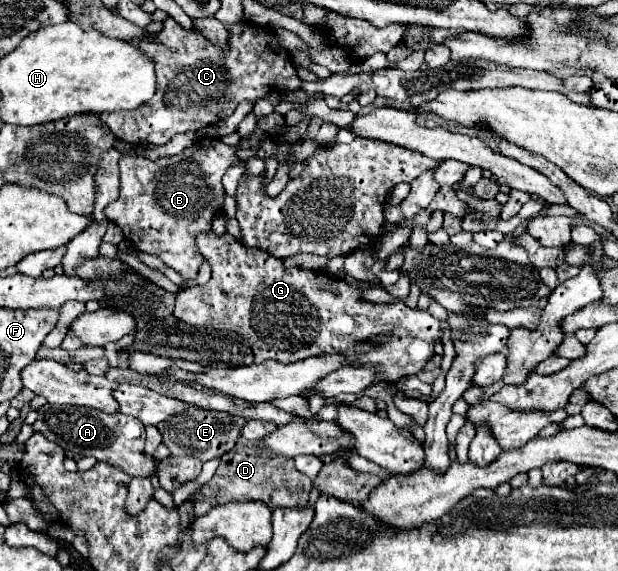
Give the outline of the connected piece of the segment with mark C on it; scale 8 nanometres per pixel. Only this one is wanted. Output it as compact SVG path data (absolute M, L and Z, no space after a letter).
M166 18L162 22L160 32L148 34L148 36L144 34L136 42L140 46L140 50L144 50L144 54L148 54L148 58L152 58L156 62L156 74L158 74L156 94L152 96L152 100L144 102L144 106L138 106L136 110L120 110L120 112L110 112L110 114L100 114L100 118L106 120L108 128L120 140L132 142L132 144L160 146L160 144L166 144L178 132L188 132L188 130L196 132L210 124L226 120L228 116L232 116L236 106L244 100L256 102L258 98L274 94L274 92L284 94L284 92L292 92L292 90L300 88L302 80L296 74L296 66L292 64L290 52L280 46L280 38L274 32L270 32L262 26L256 26L248 20L230 24L226 28L230 32L230 48L228 50L216 46L214 42L204 38L198 30L186 30L174 18Z

